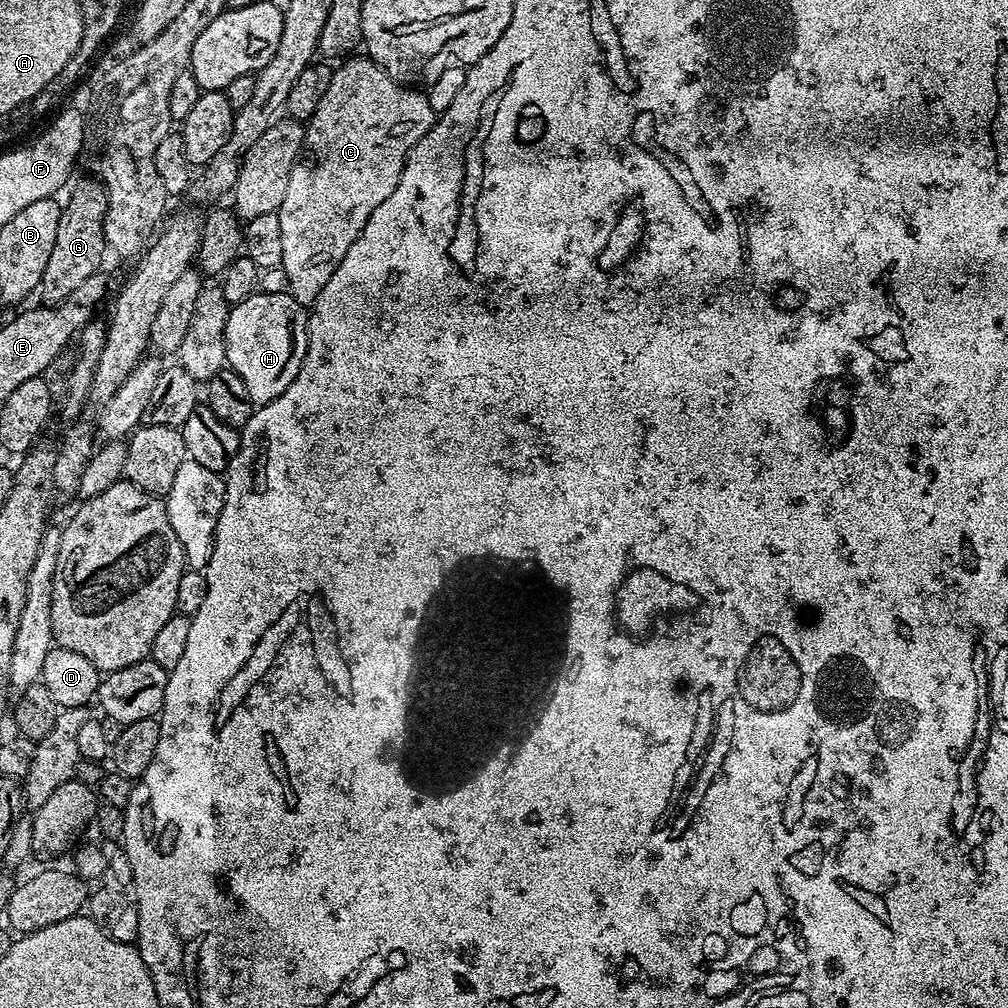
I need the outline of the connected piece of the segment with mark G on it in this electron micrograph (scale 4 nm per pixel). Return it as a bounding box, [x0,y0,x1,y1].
[38,181,107,305]

